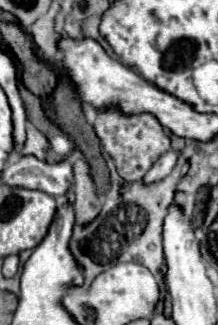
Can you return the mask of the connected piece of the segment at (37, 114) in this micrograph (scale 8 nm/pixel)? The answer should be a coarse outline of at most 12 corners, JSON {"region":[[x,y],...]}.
{"region":[[22,83],[20,95],[28,119],[50,135],[56,127],[44,115],[42,103]]}

